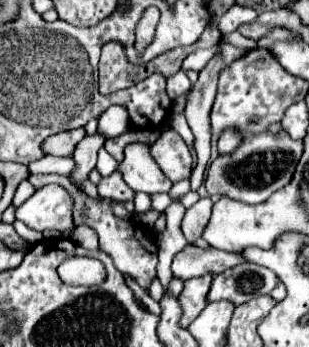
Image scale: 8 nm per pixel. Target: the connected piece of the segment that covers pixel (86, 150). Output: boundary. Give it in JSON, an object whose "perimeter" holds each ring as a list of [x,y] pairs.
{"perimeter":[[[93,135],[93,137],[85,137],[77,143],[75,151],[73,151],[73,161],[75,161],[75,169],[69,173],[69,179],[73,183],[75,189],[79,189],[83,193],[83,189],[79,187],[83,181],[87,181],[89,173],[95,169],[97,163],[97,151],[99,147],[105,143],[105,139],[101,139],[101,135]]]}

